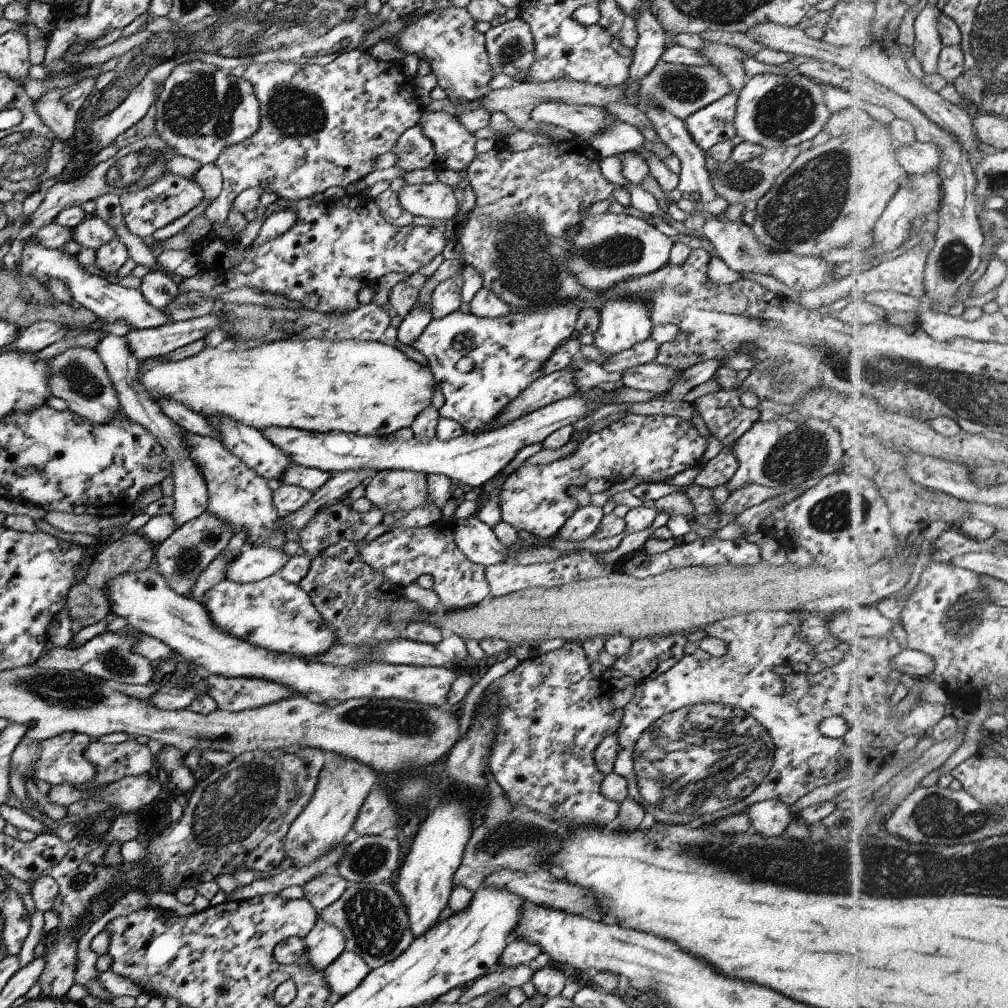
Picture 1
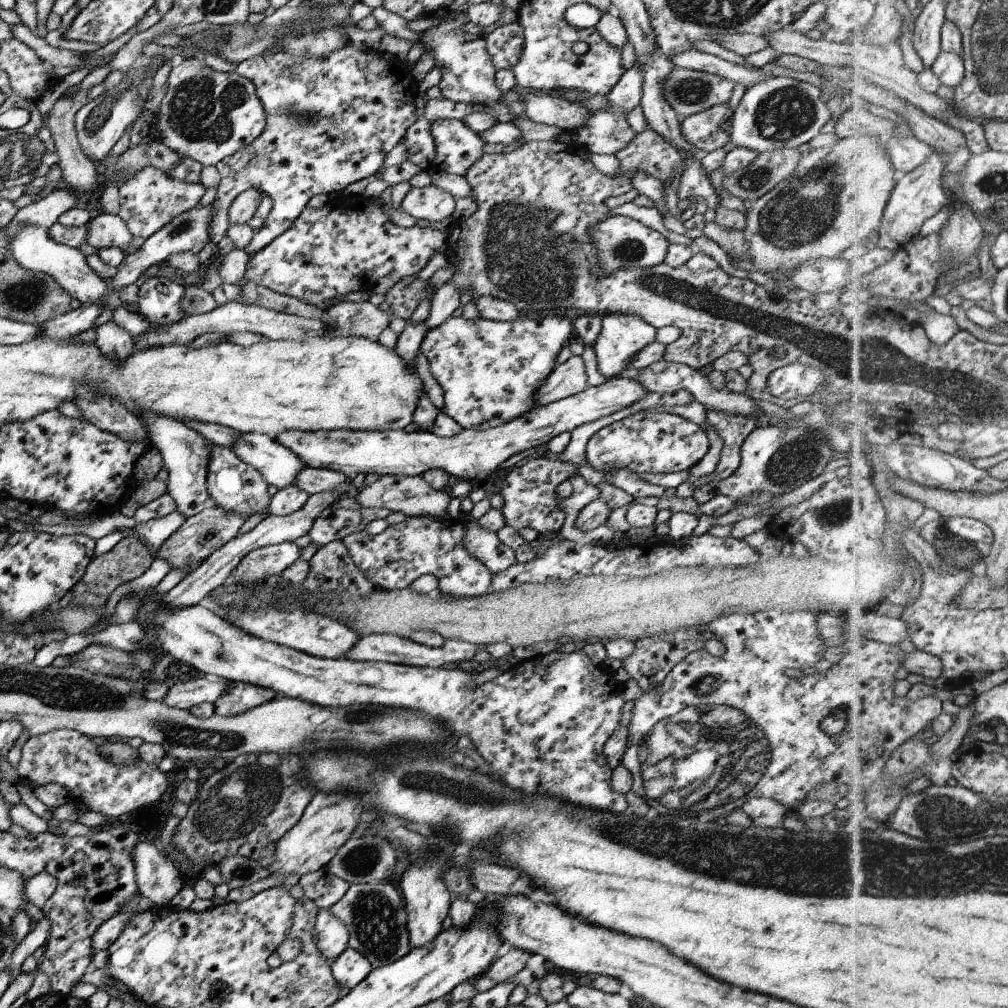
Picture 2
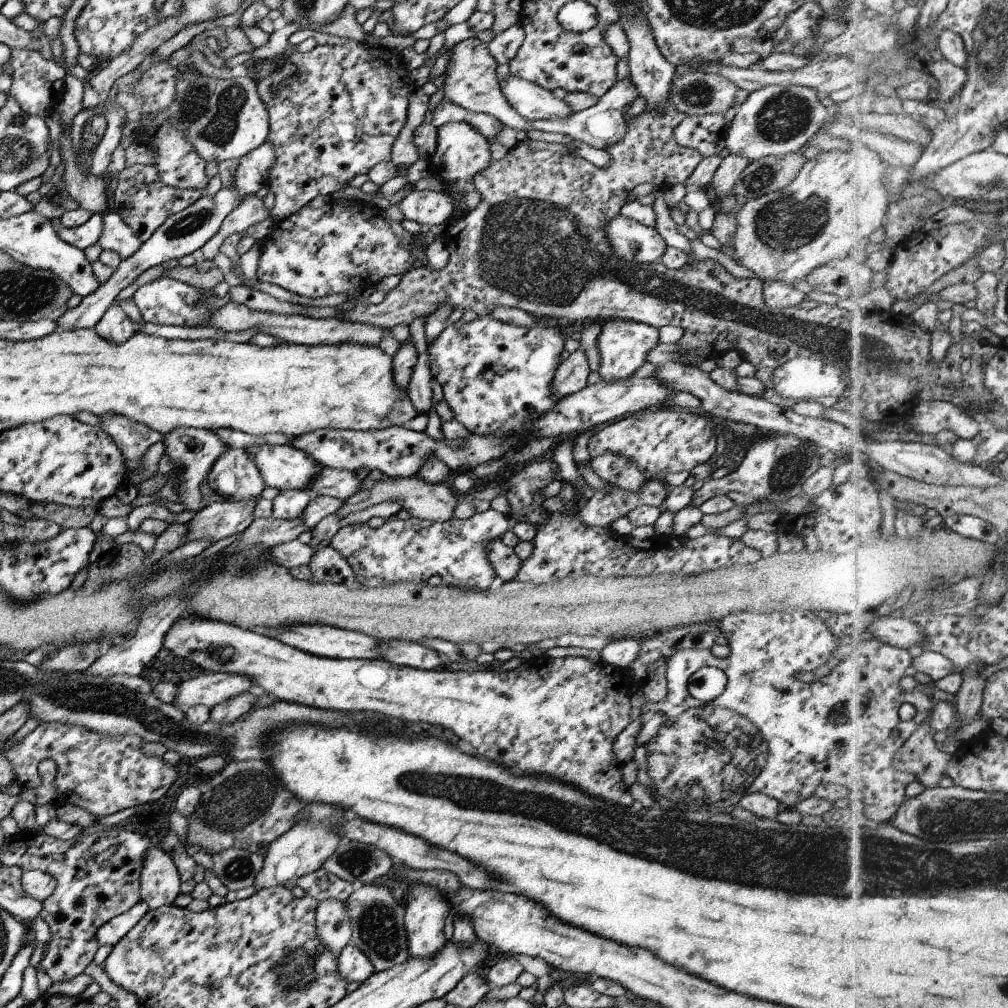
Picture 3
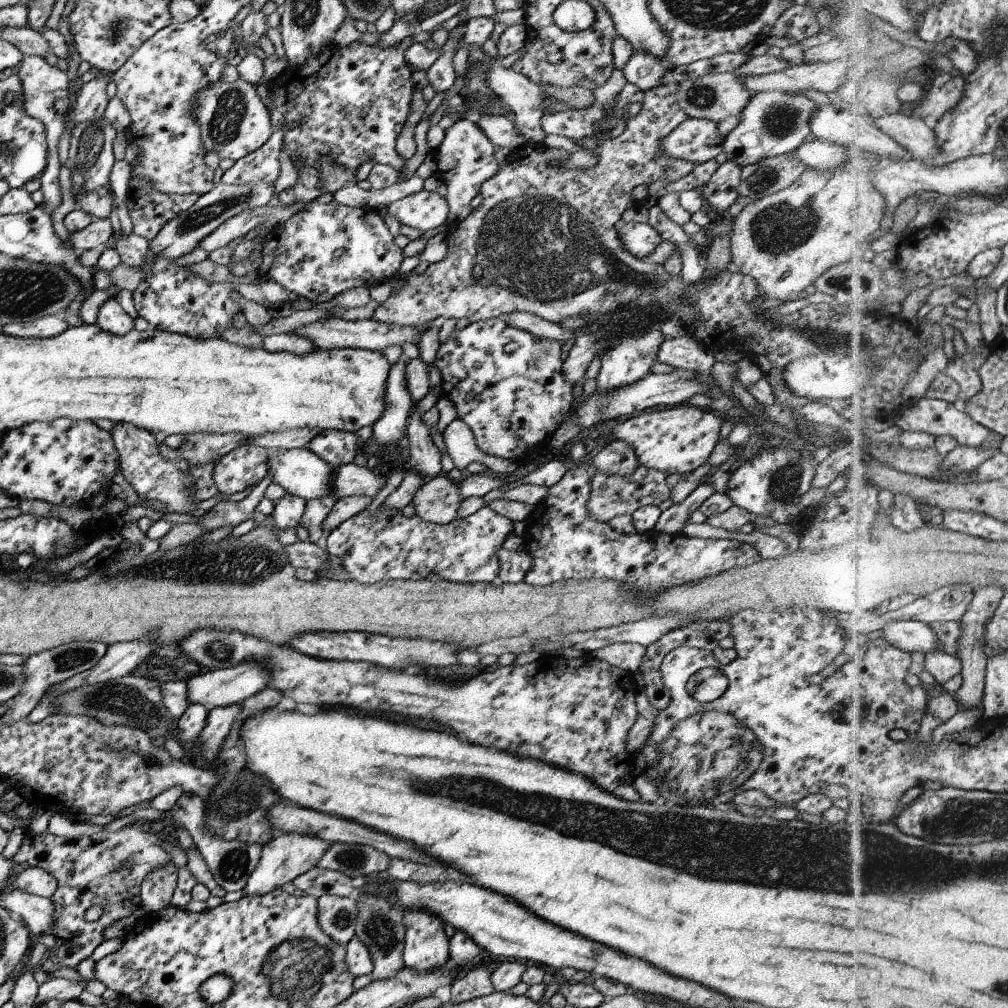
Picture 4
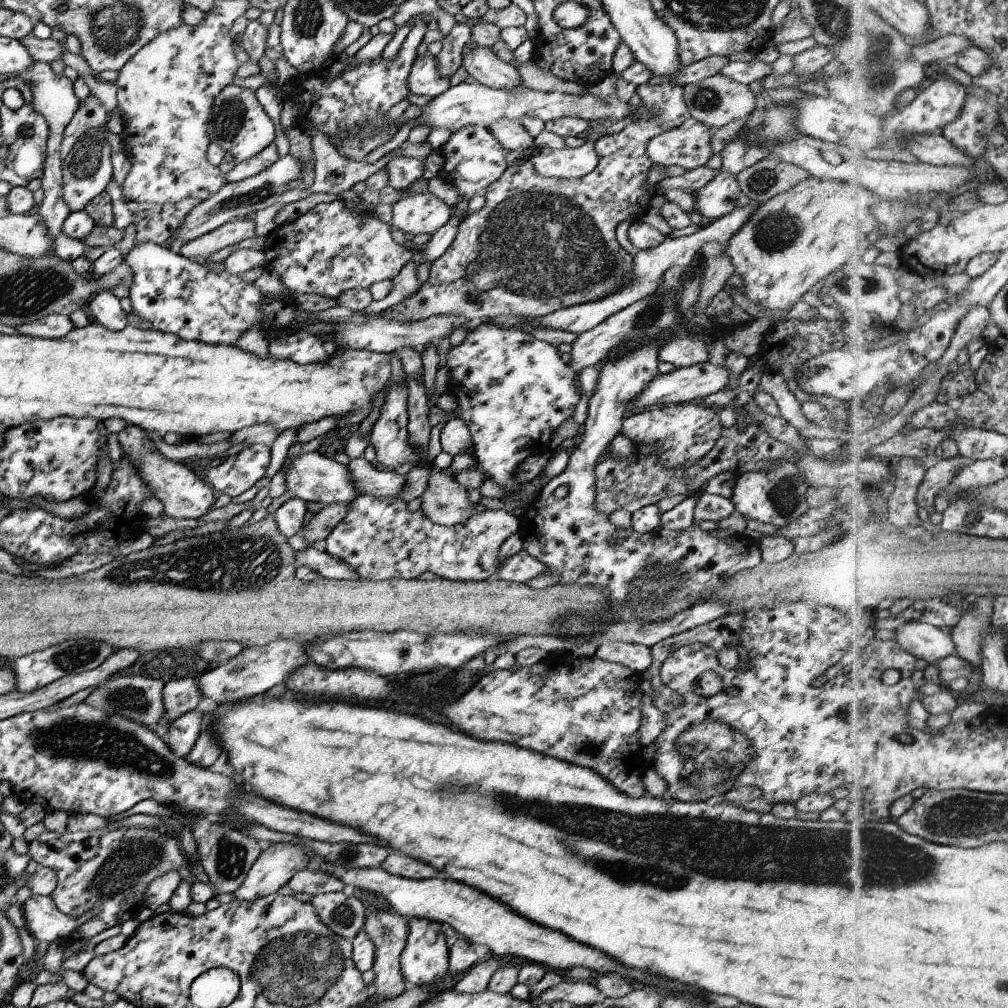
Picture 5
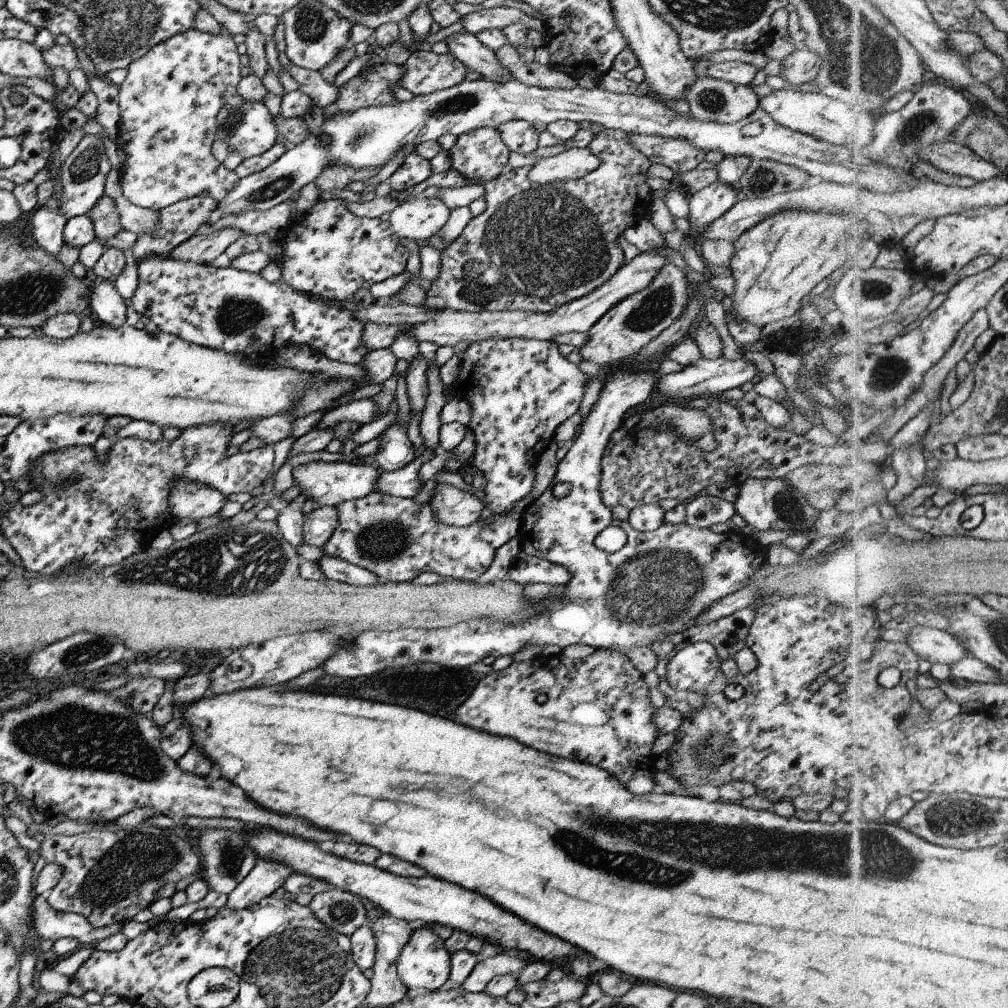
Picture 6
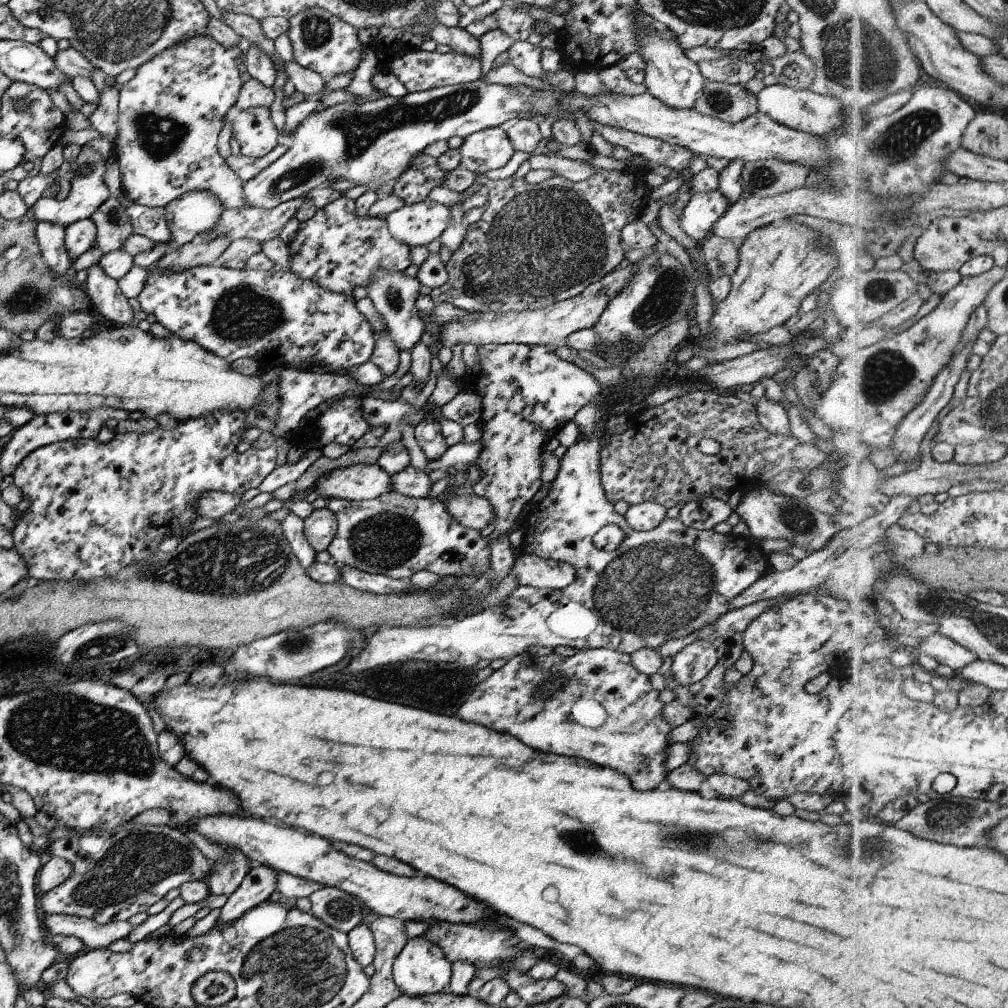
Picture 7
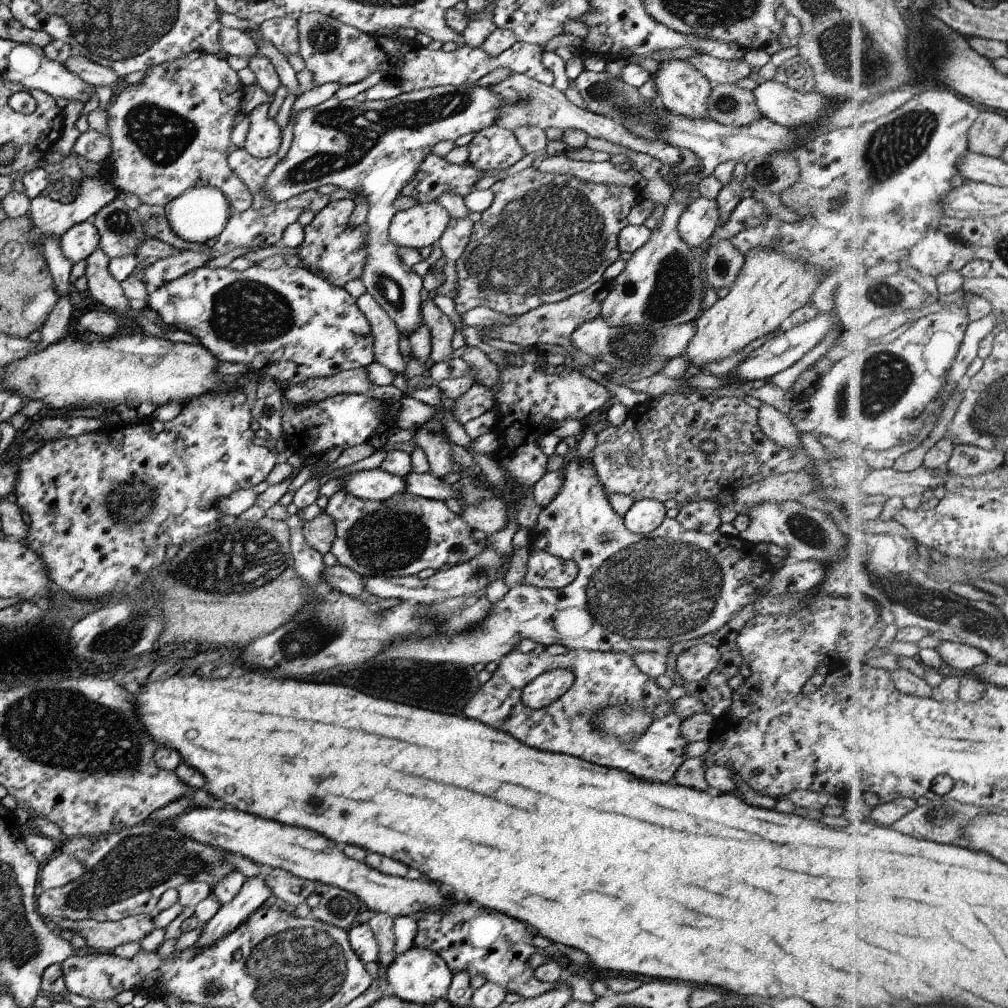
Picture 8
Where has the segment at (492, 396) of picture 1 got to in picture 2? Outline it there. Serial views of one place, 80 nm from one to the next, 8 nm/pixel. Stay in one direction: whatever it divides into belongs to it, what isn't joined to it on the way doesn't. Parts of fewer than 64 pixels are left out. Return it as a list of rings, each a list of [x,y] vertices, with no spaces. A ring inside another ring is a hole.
[[[549,313],[541,315],[519,314],[514,321],[494,321],[484,319],[479,316],[473,319],[463,319],[460,316],[450,316],[446,318],[440,325],[434,326],[431,330],[427,329],[426,333],[420,342],[419,352],[425,356],[430,364],[431,376],[437,381],[437,384],[443,391],[443,406],[440,412],[452,418],[462,429],[482,430],[498,427],[503,423],[508,423],[510,420],[517,418],[525,411],[532,409],[534,406],[534,392],[538,389],[541,382],[545,381],[547,375],[555,368],[555,357],[558,355],[561,347],[568,343],[569,332],[571,332],[572,315],[565,316],[561,313]]]

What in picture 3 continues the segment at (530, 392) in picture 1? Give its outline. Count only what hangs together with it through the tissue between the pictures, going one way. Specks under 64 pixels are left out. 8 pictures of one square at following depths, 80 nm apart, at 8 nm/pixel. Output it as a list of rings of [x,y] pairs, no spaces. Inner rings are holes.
[[[582,348],[573,353],[557,365],[550,392],[553,395],[564,397],[585,387],[586,359]]]

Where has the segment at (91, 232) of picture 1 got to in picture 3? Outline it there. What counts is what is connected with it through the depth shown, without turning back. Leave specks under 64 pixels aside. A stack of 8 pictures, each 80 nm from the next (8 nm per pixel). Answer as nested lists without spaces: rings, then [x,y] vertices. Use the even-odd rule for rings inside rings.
[[[108,210],[102,215],[101,220],[102,229],[96,240],[101,250],[116,252],[121,259],[124,259],[139,248],[142,241],[131,232],[117,213]]]

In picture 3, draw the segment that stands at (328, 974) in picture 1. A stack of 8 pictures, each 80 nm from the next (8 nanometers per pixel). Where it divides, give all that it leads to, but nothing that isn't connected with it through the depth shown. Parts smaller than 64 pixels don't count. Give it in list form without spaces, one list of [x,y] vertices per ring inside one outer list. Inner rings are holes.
[[[347,943],[336,955],[336,973],[347,984],[349,982],[363,982],[374,973],[371,961],[357,948]]]

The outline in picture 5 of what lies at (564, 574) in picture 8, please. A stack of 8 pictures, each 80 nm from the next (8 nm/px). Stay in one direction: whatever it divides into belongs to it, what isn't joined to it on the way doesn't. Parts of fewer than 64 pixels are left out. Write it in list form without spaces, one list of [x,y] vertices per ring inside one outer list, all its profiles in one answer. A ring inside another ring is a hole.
[[[519,550],[517,554],[505,558],[499,566],[497,578],[516,584],[527,584],[531,578],[545,572],[545,564],[529,556],[525,550]]]

